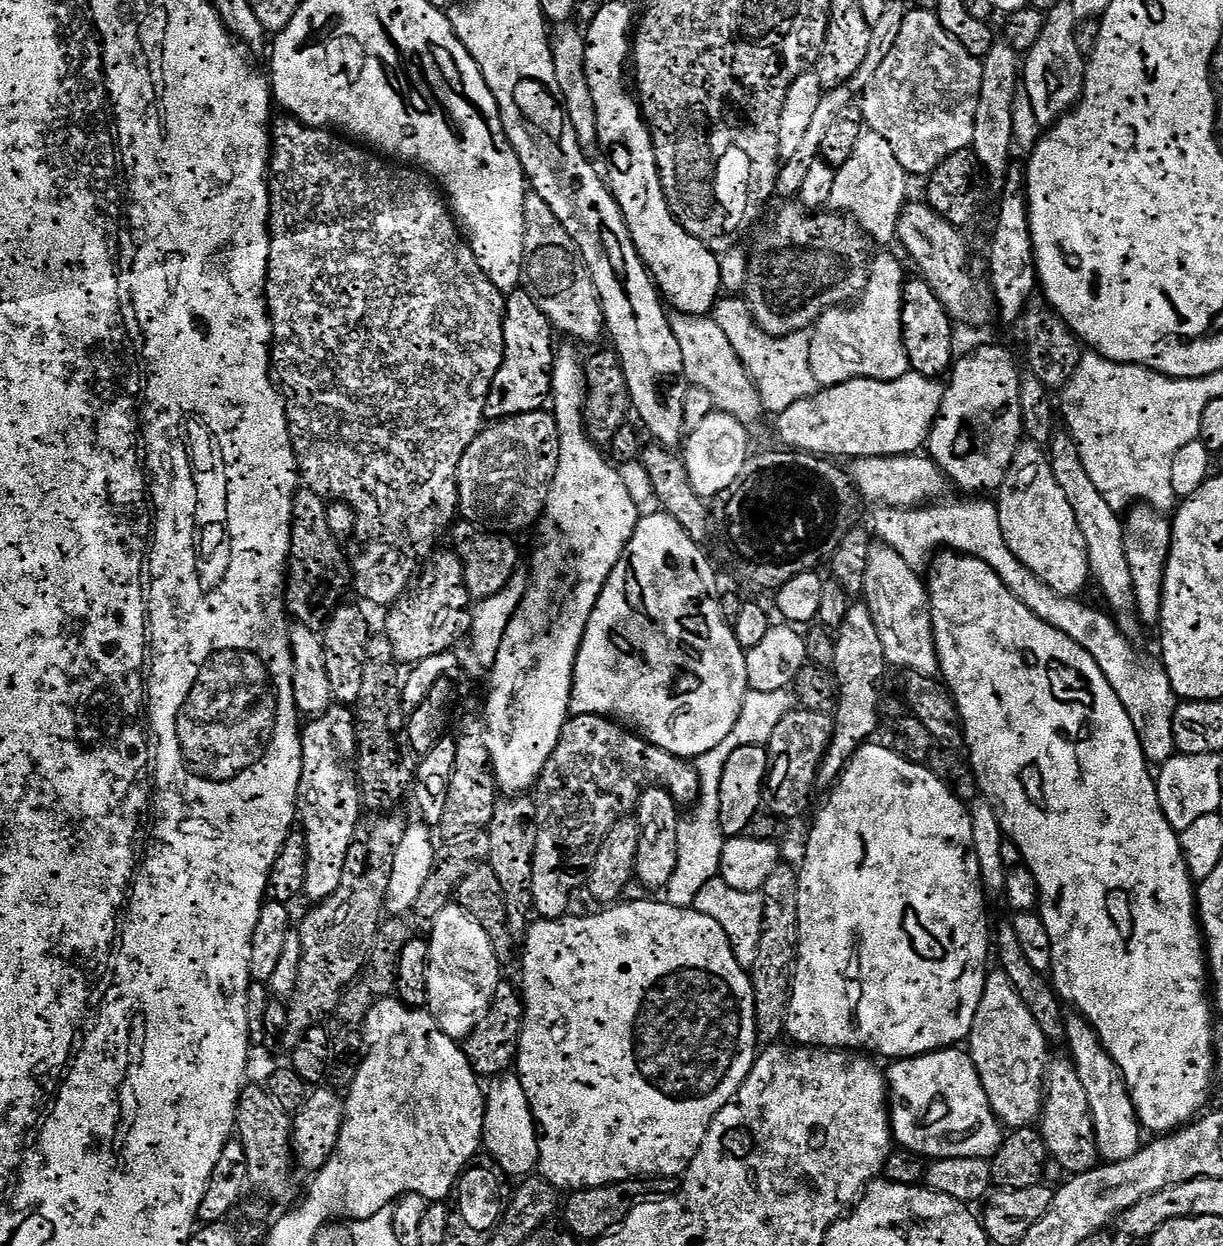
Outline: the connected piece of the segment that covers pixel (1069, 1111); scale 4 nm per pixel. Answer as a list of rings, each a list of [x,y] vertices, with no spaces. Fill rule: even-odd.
[[[1056,1057],[1049,1063],[1045,1077],[1044,1111],[1040,1119],[1040,1133],[1048,1148],[1049,1157],[1068,1171],[1080,1175],[1096,1168],[1100,1162],[1096,1131],[1093,1128],[1092,1112],[1085,1086],[1078,1078],[1076,1065],[1067,1057]]]

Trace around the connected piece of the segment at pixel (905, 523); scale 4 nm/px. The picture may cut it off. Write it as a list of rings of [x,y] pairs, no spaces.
[[[972,498],[969,499],[972,501],[966,504],[940,504],[944,502],[932,502],[927,506],[914,508],[890,508],[884,506],[879,509],[880,513],[876,516],[876,530],[874,529],[874,532],[876,536],[877,534],[880,535],[877,536],[879,543],[890,546],[890,550],[898,550],[898,554],[902,554],[903,560],[915,572],[923,573],[929,567],[932,557],[941,550],[959,552],[986,562],[986,566],[990,566],[990,570],[994,570],[994,574],[998,574],[998,578],[1002,578],[1005,586],[1035,616],[1042,618],[1042,622],[1054,626],[1054,630],[1062,630],[1062,634],[1066,634],[1066,638],[1078,642],[1078,646],[1082,646],[1082,650],[1086,650],[1090,654],[1090,658],[1094,658],[1094,662],[1098,662],[1102,674],[1106,674],[1106,682],[1110,682],[1110,686],[1114,686],[1122,706],[1126,706],[1126,714],[1130,714],[1130,722],[1134,722],[1134,730],[1138,734],[1140,745],[1144,751],[1144,756],[1148,759],[1149,765],[1159,766],[1167,762],[1176,752],[1172,723],[1174,722],[1178,697],[1176,691],[1172,689],[1168,671],[1164,668],[1163,663],[1159,659],[1154,661],[1140,660],[1139,654],[1132,649],[1131,644],[1133,643],[1129,640],[1129,637],[1120,631],[1113,617],[1107,611],[1101,610],[1099,612],[1098,609],[1091,608],[1088,604],[1083,604],[1083,599],[1062,596],[1054,590],[1050,590],[1050,586],[1046,586],[1046,582],[1042,582],[1031,570],[1026,566],[1022,566],[1022,562],[1018,562],[1018,558],[1012,553],[1010,546],[1006,546],[1006,538],[1002,534],[999,507],[993,501],[991,504],[990,501],[984,499],[988,498]]]

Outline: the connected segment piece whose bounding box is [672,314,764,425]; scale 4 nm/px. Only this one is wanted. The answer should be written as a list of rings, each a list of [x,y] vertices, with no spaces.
[[[680,314],[672,320],[672,329],[678,338],[678,346],[682,346],[682,362],[689,385],[706,390],[717,409],[723,404],[740,404],[738,412],[742,414],[741,421],[749,425],[756,423],[764,412],[757,384],[735,352],[734,346],[727,340],[726,334],[719,328],[716,319]]]

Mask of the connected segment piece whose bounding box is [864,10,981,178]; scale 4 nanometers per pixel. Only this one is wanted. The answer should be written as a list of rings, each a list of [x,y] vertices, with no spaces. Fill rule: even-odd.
[[[909,11],[902,28],[898,33],[893,49],[886,55],[885,61],[870,77],[868,89],[864,92],[864,120],[871,131],[877,132],[890,142],[895,157],[904,167],[909,177],[927,177],[950,154],[960,152],[963,148],[972,148],[975,130],[975,116],[978,114],[980,100],[979,90],[962,90],[950,92],[950,108],[918,108],[918,92],[932,92],[932,88],[940,88],[938,80],[944,78],[944,46],[959,46],[959,41],[948,33],[939,21],[937,13]]]

